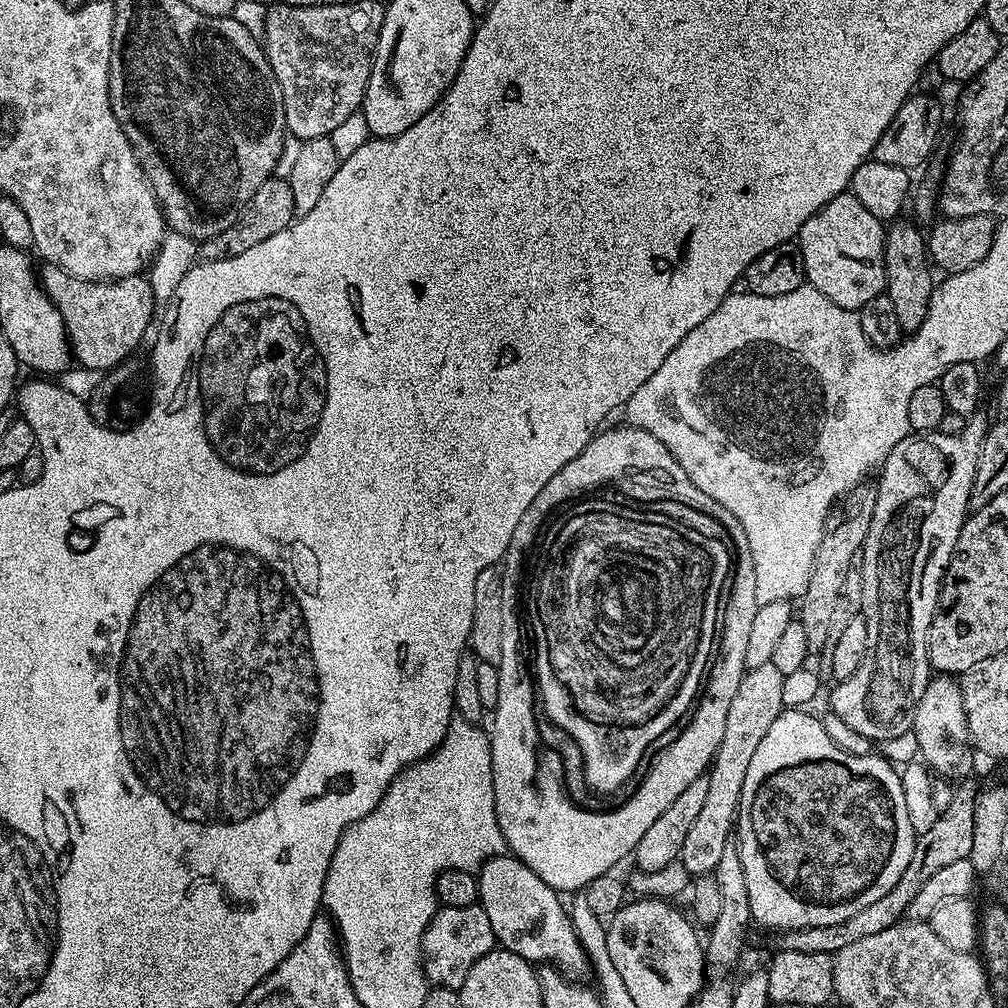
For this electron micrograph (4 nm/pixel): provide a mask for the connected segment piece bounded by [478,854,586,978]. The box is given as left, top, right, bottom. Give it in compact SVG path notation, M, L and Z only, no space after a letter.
M511 854L494 856L487 860L478 873L478 903L490 918L499 947L518 954L523 960L550 962L569 978L580 978L586 970L586 955L561 893L551 888L530 866Z

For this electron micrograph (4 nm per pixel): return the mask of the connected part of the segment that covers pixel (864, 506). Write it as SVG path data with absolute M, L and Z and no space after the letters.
M861 482L828 513L828 521L824 523L824 537L822 542L818 542L818 550L810 566L810 578L799 601L800 608L798 604L798 622L806 630L809 653L816 654L829 647L828 638L834 609L842 594L846 574L857 563L866 542L866 534L870 534L870 518L874 518L875 501L875 487L871 483Z

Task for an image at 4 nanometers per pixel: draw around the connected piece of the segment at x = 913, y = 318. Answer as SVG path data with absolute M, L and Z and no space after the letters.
M897 218L887 225L884 233L884 265L888 279L886 294L890 302L894 302L901 333L911 334L926 320L934 279L932 280L933 269L930 267L930 257L926 251L925 233L920 233L919 223L911 224L904 219Z

